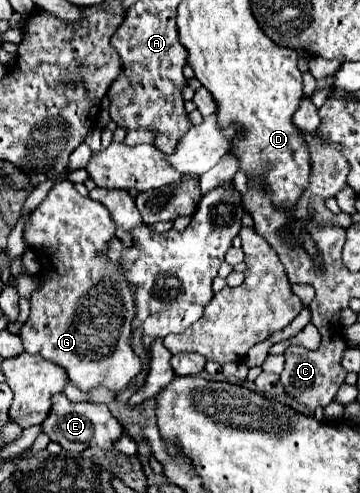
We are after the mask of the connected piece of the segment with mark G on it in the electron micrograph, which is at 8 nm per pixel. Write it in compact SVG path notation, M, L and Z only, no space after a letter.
M71 181L55 183L39 207L29 215L25 225L25 239L41 263L41 283L31 295L31 313L23 323L19 337L27 353L41 355L47 361L63 367L69 379L87 393L99 385L119 393L141 371L141 361L129 345L131 323L135 319L135 287L127 281L123 265L107 259L109 243L115 233L117 225L107 207L91 197L79 195Z

